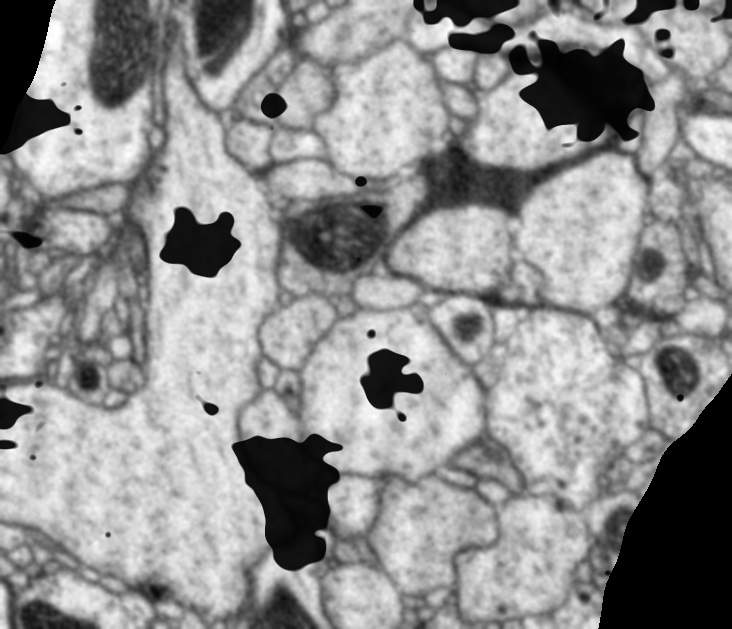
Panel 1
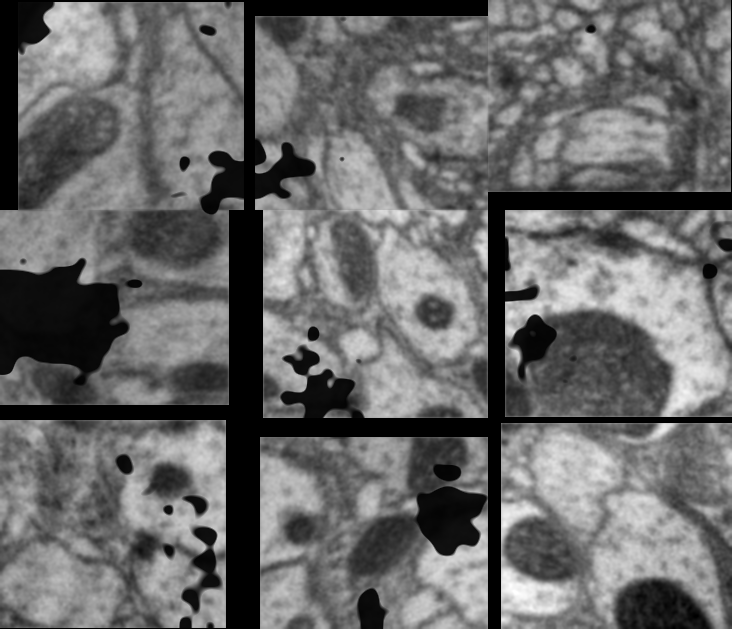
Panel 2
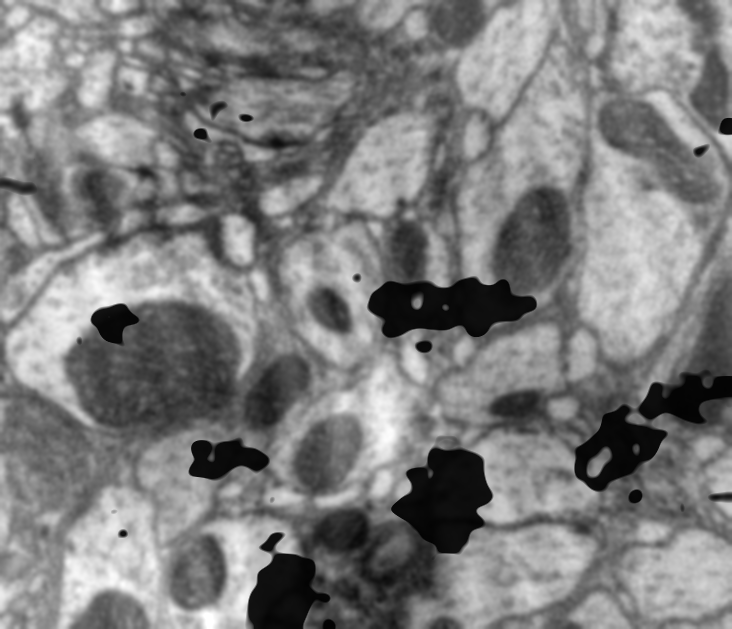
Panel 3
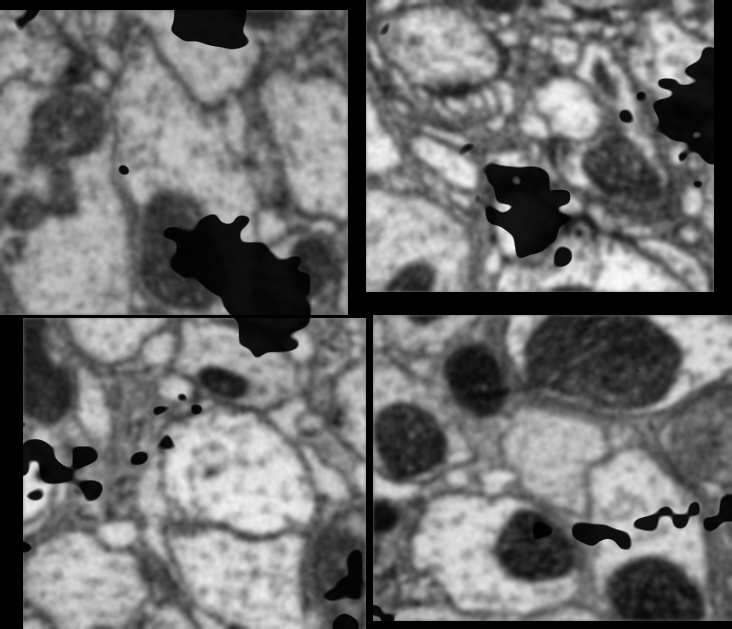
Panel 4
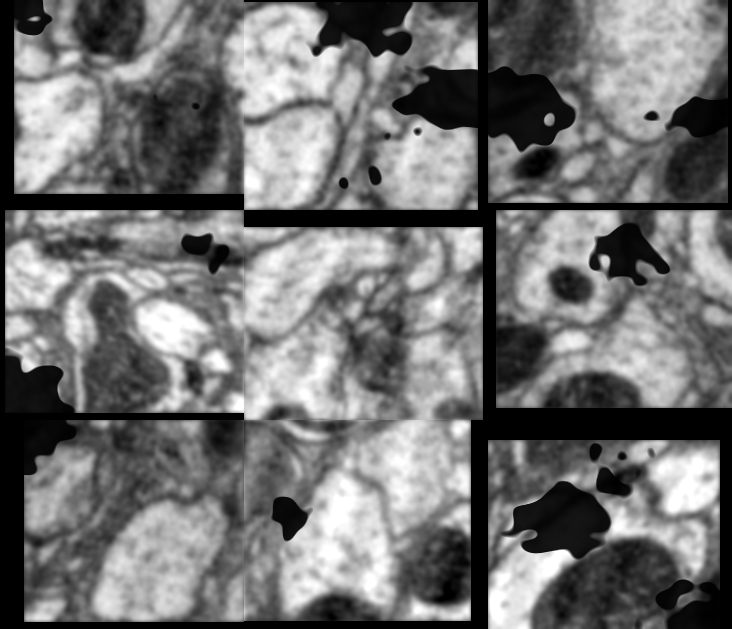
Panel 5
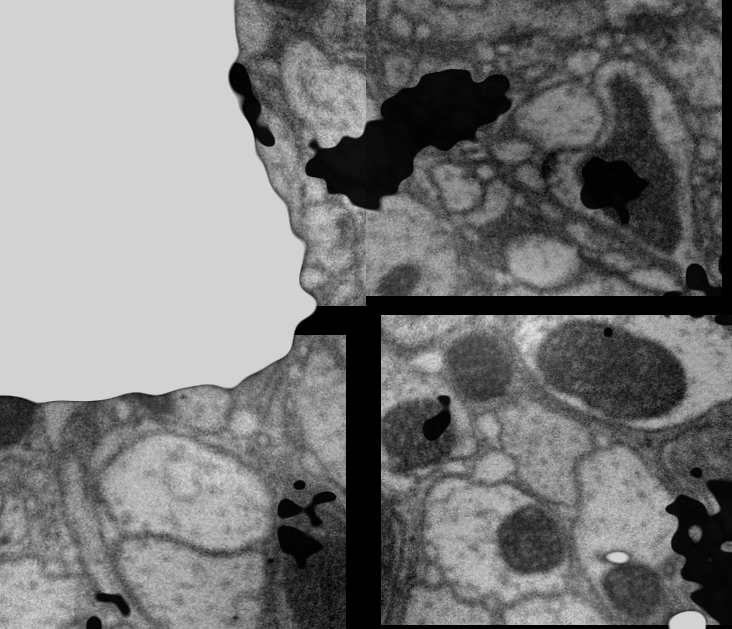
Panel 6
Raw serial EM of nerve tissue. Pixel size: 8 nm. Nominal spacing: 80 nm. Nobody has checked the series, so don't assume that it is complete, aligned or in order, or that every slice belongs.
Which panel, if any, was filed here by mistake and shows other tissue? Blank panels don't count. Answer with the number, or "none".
1

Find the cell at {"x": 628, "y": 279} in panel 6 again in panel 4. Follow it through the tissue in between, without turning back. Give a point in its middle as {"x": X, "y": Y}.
{"x": 665, "y": 250}

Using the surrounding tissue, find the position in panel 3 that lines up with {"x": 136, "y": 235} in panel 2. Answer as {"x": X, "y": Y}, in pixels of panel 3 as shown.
{"x": 556, "y": 248}

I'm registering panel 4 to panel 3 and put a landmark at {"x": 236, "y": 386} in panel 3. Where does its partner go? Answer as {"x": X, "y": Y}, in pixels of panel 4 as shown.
{"x": 520, "y": 383}

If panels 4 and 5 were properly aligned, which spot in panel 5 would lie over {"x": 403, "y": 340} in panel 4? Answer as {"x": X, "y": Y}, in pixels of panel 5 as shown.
{"x": 591, "y": 318}

